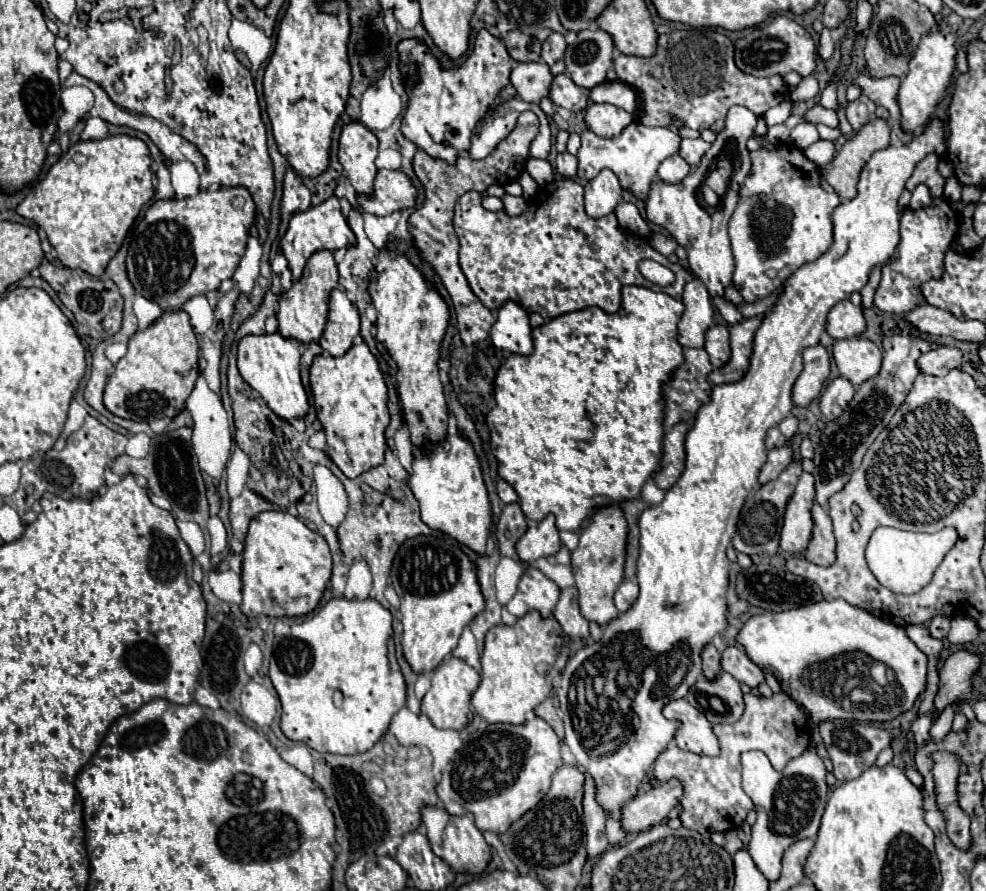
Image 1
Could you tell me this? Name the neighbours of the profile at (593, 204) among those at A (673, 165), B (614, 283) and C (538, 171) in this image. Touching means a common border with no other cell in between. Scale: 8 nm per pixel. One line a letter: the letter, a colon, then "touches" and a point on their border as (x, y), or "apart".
A: apart
B: touches (585, 209)
C: apart

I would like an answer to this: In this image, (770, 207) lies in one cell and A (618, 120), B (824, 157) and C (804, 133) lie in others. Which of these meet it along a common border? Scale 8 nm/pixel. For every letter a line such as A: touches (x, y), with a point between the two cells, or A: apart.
A: apart
B: touches (810, 162)
C: touches (793, 148)

